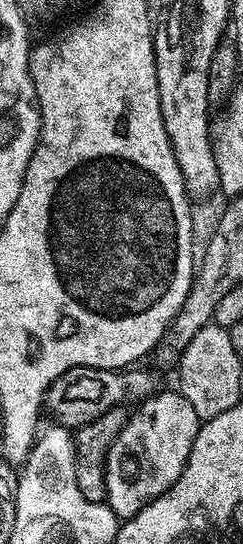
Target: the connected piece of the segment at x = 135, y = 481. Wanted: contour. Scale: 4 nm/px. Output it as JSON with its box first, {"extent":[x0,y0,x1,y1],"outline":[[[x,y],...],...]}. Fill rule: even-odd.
{"extent":[105,389,199,520],"outline":[[[176,389],[163,390],[150,394],[138,405],[141,406],[138,410],[134,409],[130,413],[123,432],[119,432],[109,449],[105,461],[105,502],[111,508],[111,512],[115,512],[118,520],[134,518],[143,508],[147,508],[147,504],[153,498],[167,492],[167,488],[171,488],[171,484],[175,484],[175,480],[184,475],[189,453],[199,436],[199,419],[192,404]]]}

